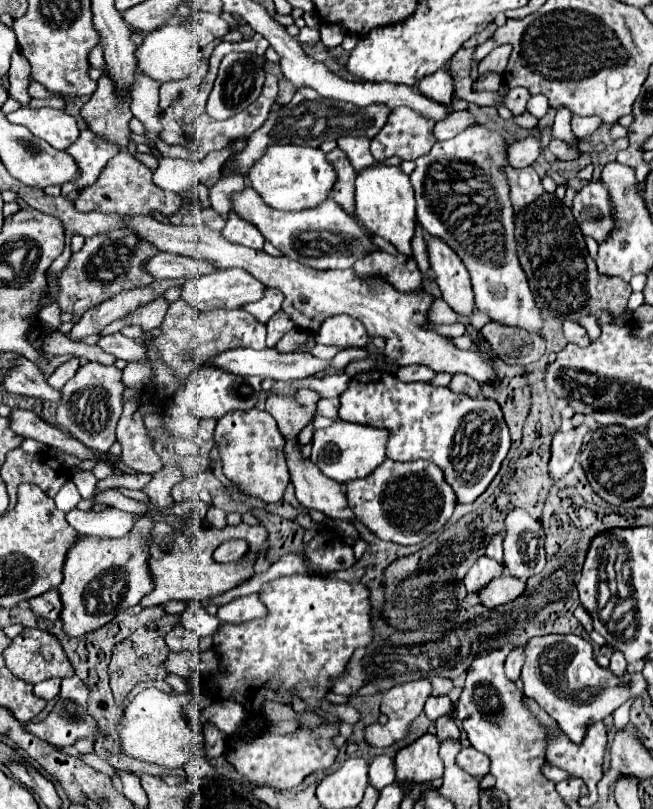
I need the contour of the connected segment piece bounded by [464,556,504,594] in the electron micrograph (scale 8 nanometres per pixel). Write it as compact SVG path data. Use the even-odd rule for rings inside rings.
M480 558L478 562L474 562L474 566L470 568L470 572L466 574L464 578L464 584L466 584L466 590L476 594L480 588L484 588L490 580L494 580L496 576L502 576L504 568L492 560L492 558Z

